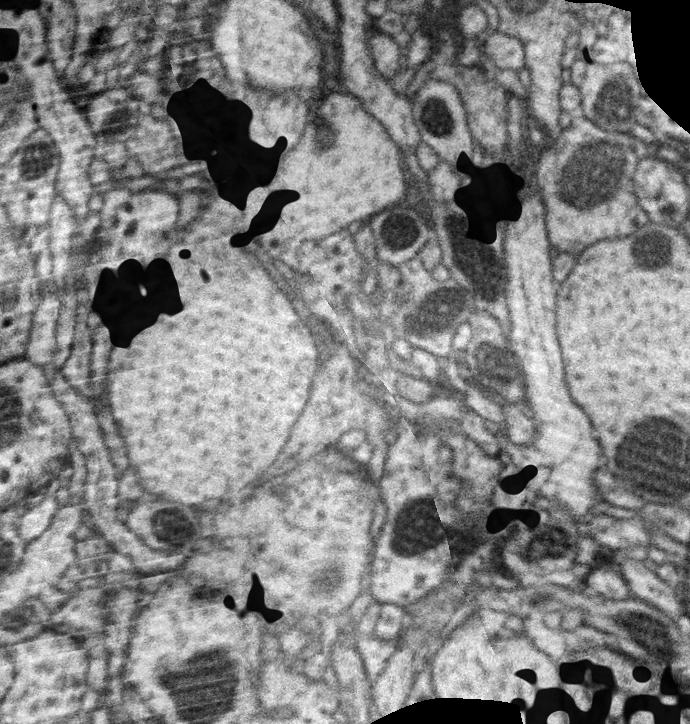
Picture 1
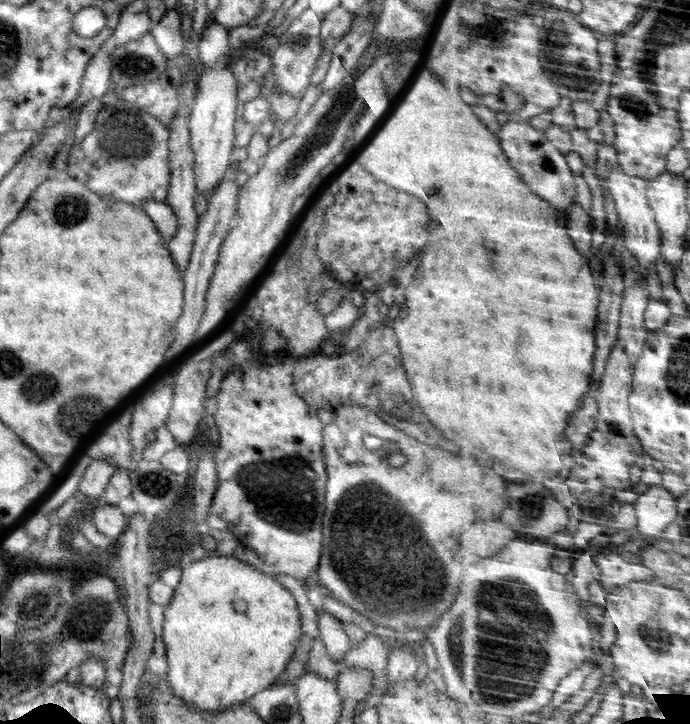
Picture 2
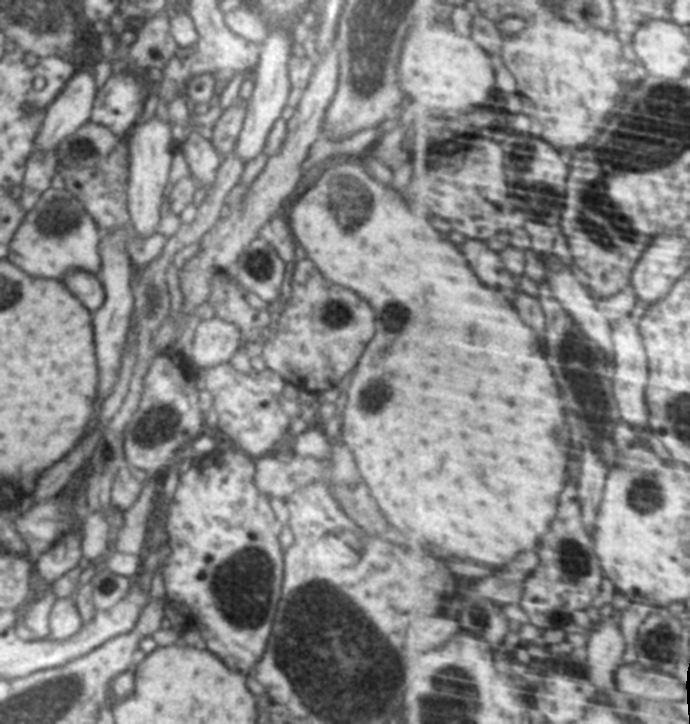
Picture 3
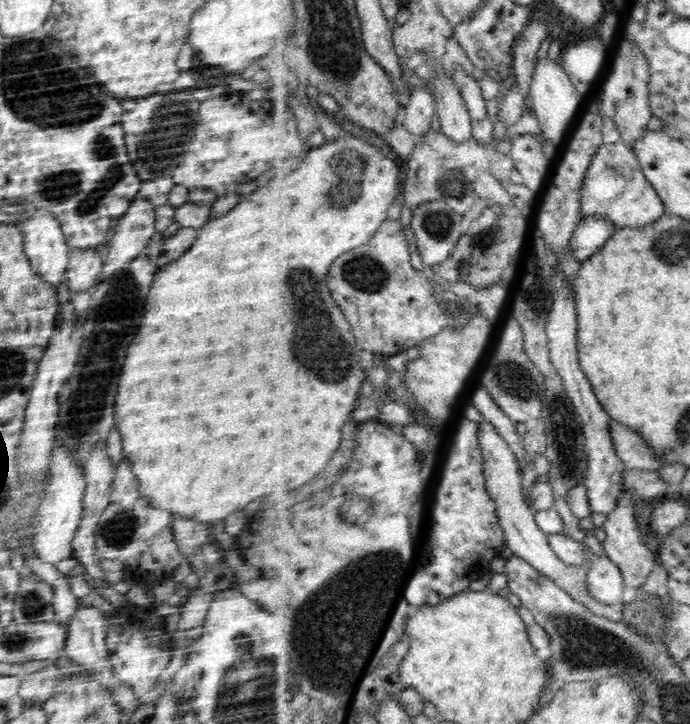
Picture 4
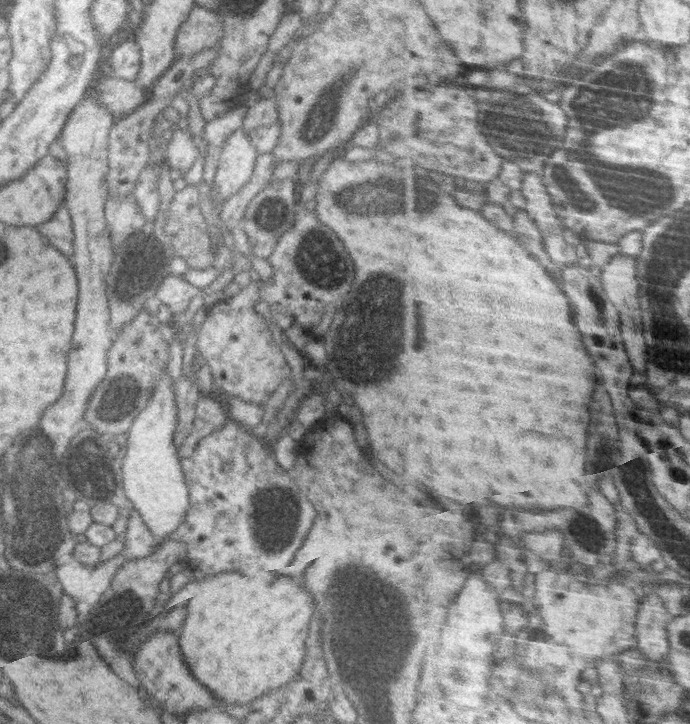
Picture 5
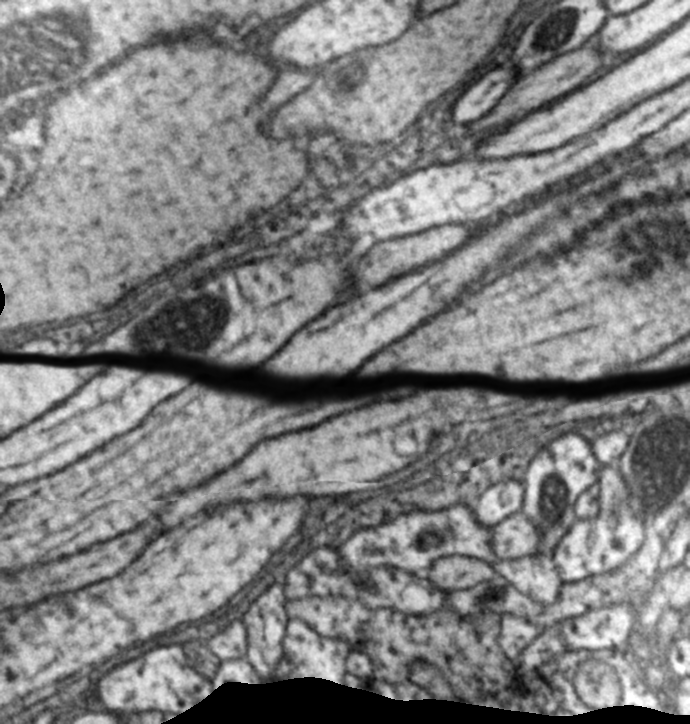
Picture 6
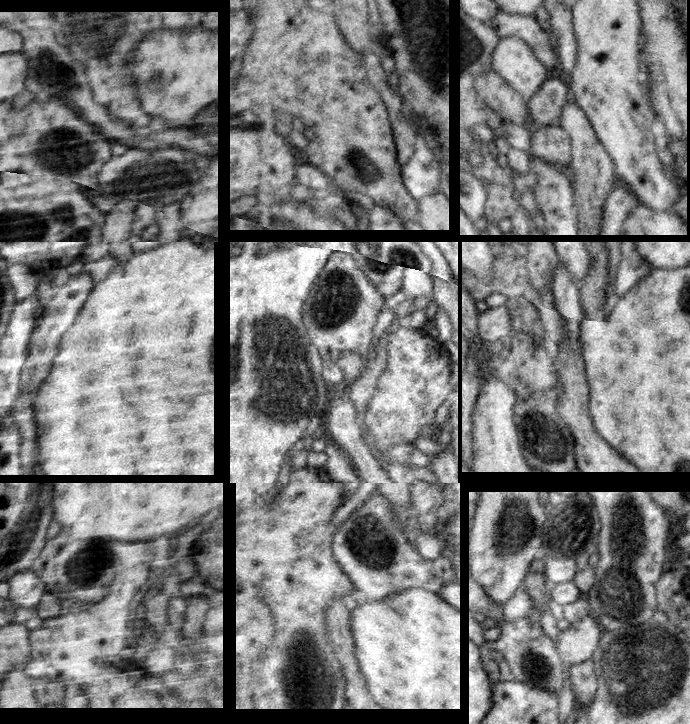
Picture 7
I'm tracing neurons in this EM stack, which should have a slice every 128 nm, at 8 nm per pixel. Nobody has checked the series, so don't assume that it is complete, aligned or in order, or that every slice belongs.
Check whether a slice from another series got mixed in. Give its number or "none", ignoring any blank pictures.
6

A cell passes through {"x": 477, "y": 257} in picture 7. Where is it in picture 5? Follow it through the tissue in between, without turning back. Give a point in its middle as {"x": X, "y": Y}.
{"x": 236, "y": 168}

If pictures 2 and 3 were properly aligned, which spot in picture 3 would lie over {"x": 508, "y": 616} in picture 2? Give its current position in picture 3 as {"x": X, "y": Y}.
{"x": 453, "y": 711}

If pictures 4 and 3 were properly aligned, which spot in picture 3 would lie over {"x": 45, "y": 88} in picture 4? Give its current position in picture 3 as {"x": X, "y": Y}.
{"x": 646, "y": 133}

